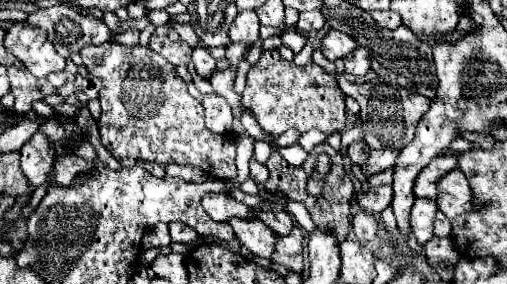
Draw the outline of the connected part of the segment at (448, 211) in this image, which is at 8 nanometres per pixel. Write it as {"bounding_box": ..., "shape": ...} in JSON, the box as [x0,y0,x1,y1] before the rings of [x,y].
{"bounding_box":[437,168,473,220],"shape":[[[459,168],[447,172],[437,182],[437,204],[449,220],[469,212],[473,208],[471,200],[473,200],[473,192],[469,188],[465,174]]]}

